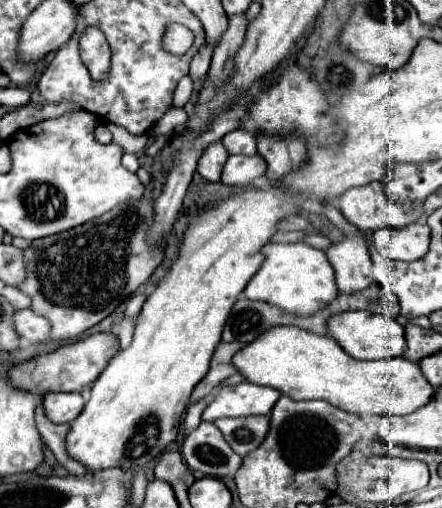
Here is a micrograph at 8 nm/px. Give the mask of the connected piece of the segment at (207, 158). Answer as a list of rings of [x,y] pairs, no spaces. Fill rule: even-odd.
[[[217,142],[217,144],[211,144],[205,152],[203,152],[203,158],[199,160],[199,166],[197,166],[197,172],[209,180],[209,182],[219,182],[219,174],[223,172],[223,166],[229,158],[229,152],[227,148]]]

